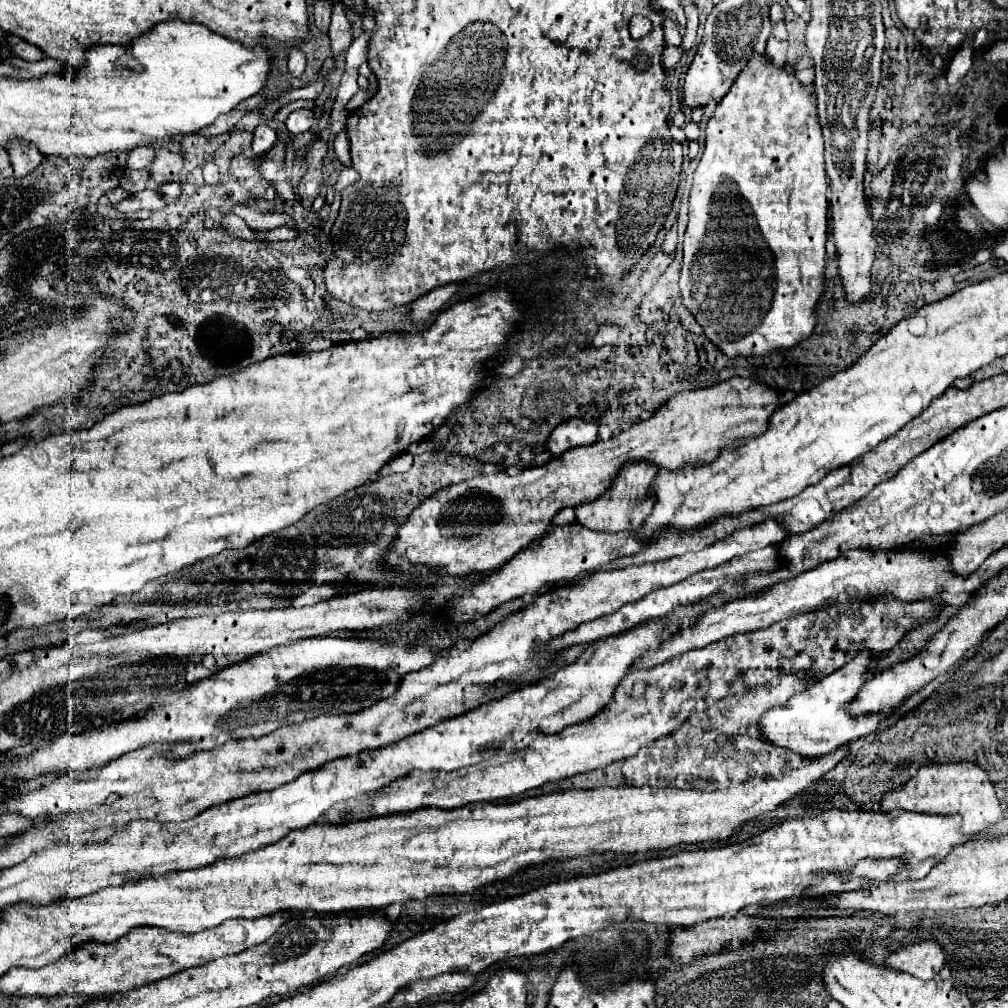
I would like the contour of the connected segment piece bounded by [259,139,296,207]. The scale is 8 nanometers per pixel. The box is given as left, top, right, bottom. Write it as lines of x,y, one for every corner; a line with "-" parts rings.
277,139
277,143
265,155
259,157
259,173
261,173
261,179
273,185
275,191
279,191
279,195
292,207
296,197
285,175
285,151
287,151
287,143

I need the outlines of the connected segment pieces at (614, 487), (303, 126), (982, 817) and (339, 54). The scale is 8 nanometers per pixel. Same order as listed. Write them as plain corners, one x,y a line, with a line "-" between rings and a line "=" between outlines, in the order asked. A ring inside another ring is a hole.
627,461
623,465
623,469
619,471
619,475
611,481
609,489
607,489
607,497
605,493
593,501
587,501
583,505
575,507
575,519
587,527
587,529
595,529
595,531
629,531
629,529
637,529
643,525
643,521
649,517
653,503
643,503
645,495
647,495
647,487
649,483
655,479
659,467
653,461
=
297,109
289,115
285,125
287,125
289,133
293,133
293,135
303,133
315,125
315,113
313,113
313,109
=
967,761
961,763
943,763
943,765
923,765
917,775
897,787
895,791
887,793
881,801
881,811
895,811
895,809
905,809
905,811
919,811
919,813
929,813
929,815
963,815
963,833
979,833
987,829
993,823
999,823
1005,813
1001,809
1001,803
995,795
995,787
989,781
989,775
=
341,3
333,5
333,17
331,17
331,27
329,27
329,39
331,39
331,55
335,61
345,59
345,53
349,45
353,43
353,29
351,23
345,17
345,9

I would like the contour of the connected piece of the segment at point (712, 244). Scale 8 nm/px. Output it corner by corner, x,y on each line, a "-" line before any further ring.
755,53
747,67
739,73
729,93
717,103
713,117
705,127
705,149
701,161
693,175
693,187
689,195
689,225
683,241
683,269
679,279
679,289
683,293
683,303
695,315
703,327
709,341
713,341
725,355
753,355
755,349
793,347
813,333
817,323
815,307
823,293
823,273
825,273
825,241
827,241
827,177
823,161
823,135
817,117
817,99
811,91
803,87
795,71
789,67
773,65
765,55

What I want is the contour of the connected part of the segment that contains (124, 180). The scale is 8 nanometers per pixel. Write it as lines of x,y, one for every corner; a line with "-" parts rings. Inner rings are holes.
123,171
119,177
119,187
125,189
129,195
147,189
147,171

